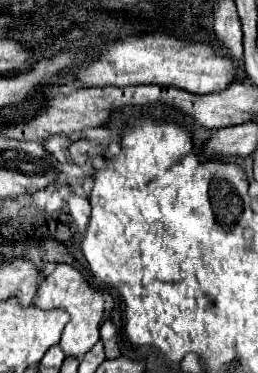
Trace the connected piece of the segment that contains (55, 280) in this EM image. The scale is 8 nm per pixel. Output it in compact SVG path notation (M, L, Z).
M60 263L56 265L56 269L44 277L44 281L38 287L38 295L34 299L36 307L42 309L64 309L70 313L70 321L64 327L62 339L60 339L60 347L66 355L74 355L80 357L86 351L90 351L96 341L100 339L100 323L102 323L102 315L104 315L104 291L102 289L94 289L78 269L74 269L72 265Z

